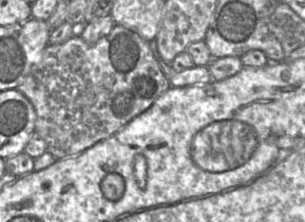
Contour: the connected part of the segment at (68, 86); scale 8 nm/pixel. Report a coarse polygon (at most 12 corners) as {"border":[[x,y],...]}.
{"border":[[116,24],[48,44],[16,89],[57,160],[170,87],[150,42]]}

